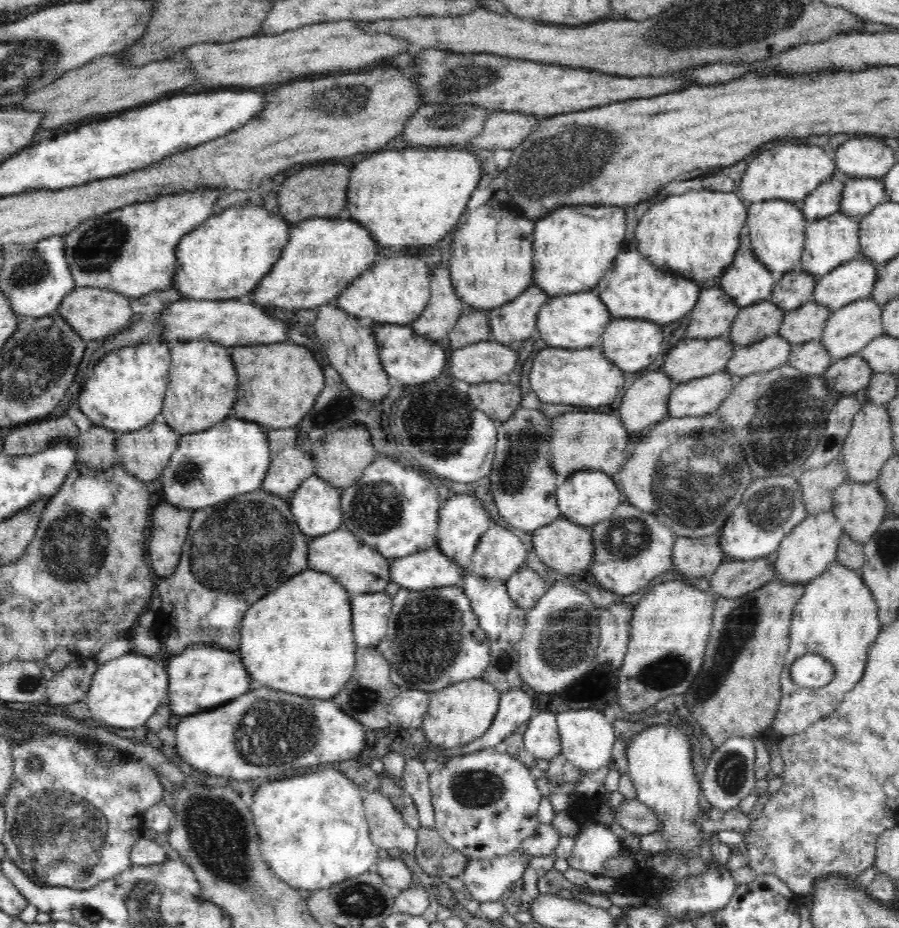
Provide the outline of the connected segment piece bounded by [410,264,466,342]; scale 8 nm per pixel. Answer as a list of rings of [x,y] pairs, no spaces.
[[[448,265],[436,267],[436,270],[431,270],[430,300],[410,327],[430,341],[446,342],[466,307],[455,294]]]

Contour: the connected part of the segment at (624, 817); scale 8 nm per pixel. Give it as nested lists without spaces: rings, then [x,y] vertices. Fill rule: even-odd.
[[[637,799],[625,800],[614,811],[616,811],[616,822],[631,834],[638,836],[652,834],[662,828],[659,817]]]

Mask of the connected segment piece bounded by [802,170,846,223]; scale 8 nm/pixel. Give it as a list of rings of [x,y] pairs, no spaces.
[[[836,172],[825,181],[822,181],[809,195],[802,200],[802,213],[806,222],[824,218],[840,211],[842,188],[846,174]]]

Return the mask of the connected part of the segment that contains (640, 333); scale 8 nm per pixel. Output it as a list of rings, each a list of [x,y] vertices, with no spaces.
[[[612,320],[602,334],[602,342],[598,342],[602,347],[606,358],[612,361],[620,370],[629,375],[639,375],[643,373],[647,366],[650,366],[660,354],[664,354],[664,330],[656,326],[654,322],[644,322],[644,320]]]

